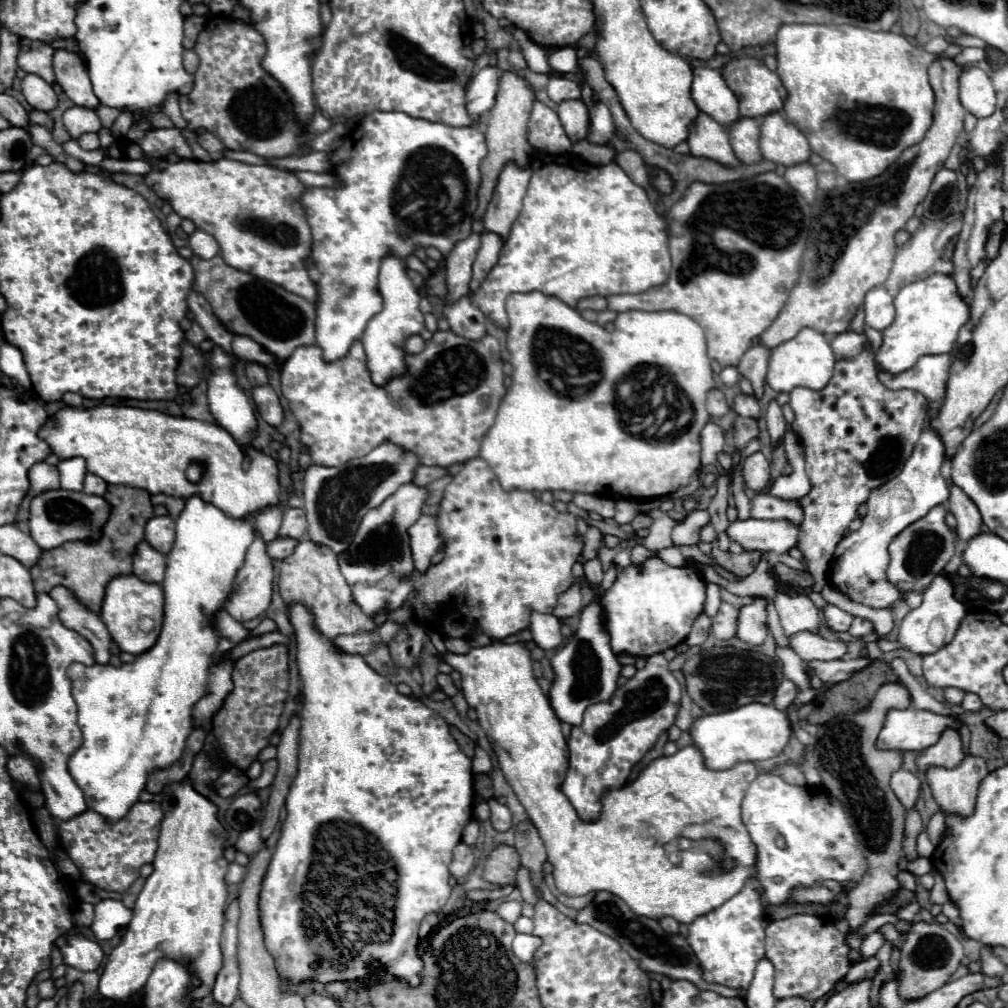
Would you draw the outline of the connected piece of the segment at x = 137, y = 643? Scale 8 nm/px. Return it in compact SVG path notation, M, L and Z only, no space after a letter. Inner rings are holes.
M134 574L118 576L106 586L106 596L104 596L104 604L100 610L100 618L106 624L112 640L118 644L118 648L122 652L128 652L134 656L144 654L146 650L150 650L150 646L154 646L154 642L158 640L158 634L160 634L160 628L162 628L162 618L164 618L162 588L158 584L142 582ZM142 618L150 618L154 622L154 628L148 632L142 630L140 628Z

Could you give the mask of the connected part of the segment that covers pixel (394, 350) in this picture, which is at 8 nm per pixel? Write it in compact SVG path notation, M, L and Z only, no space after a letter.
M388 256L388 258L382 260L378 288L380 288L380 294L384 298L384 308L382 308L380 314L376 314L368 322L364 336L362 336L362 344L364 344L366 356L368 356L368 370L372 374L374 384L384 386L390 378L394 378L394 376L398 376L406 370L404 340L412 334L420 334L420 330L424 328L424 316L418 308L420 294L412 286L412 282L406 274L406 264L400 258Z

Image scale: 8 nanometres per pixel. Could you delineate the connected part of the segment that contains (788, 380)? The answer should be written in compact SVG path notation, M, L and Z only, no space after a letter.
M802 328L796 338L780 344L770 352L768 360L768 376L766 382L776 392L790 392L796 386L804 386L810 390L822 390L826 382L830 382L830 374L834 374L834 352L828 344L828 338L812 328Z

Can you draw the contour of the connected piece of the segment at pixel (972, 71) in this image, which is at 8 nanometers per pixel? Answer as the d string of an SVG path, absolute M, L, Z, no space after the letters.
M968 66L960 76L960 102L976 118L988 118L996 110L996 92L986 72Z

